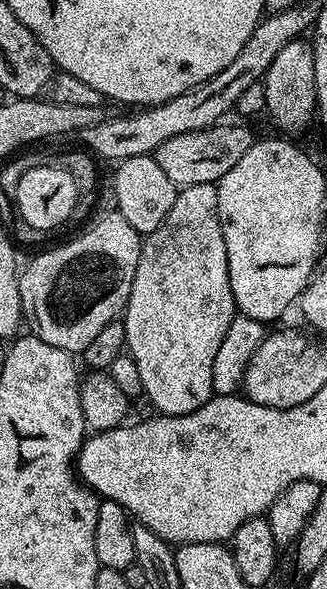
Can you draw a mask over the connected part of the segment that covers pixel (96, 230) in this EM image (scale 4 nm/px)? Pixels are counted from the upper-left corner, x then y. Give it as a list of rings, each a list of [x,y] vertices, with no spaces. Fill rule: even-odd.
[[[107,211],[102,215],[104,217],[100,221],[92,220],[80,237],[37,254],[24,269],[22,266],[19,273],[23,312],[35,324],[34,336],[49,343],[49,347],[61,347],[61,351],[72,355],[82,355],[105,326],[122,314],[133,287],[133,275],[137,271],[137,259],[143,246],[141,234],[129,227],[117,211]]]

